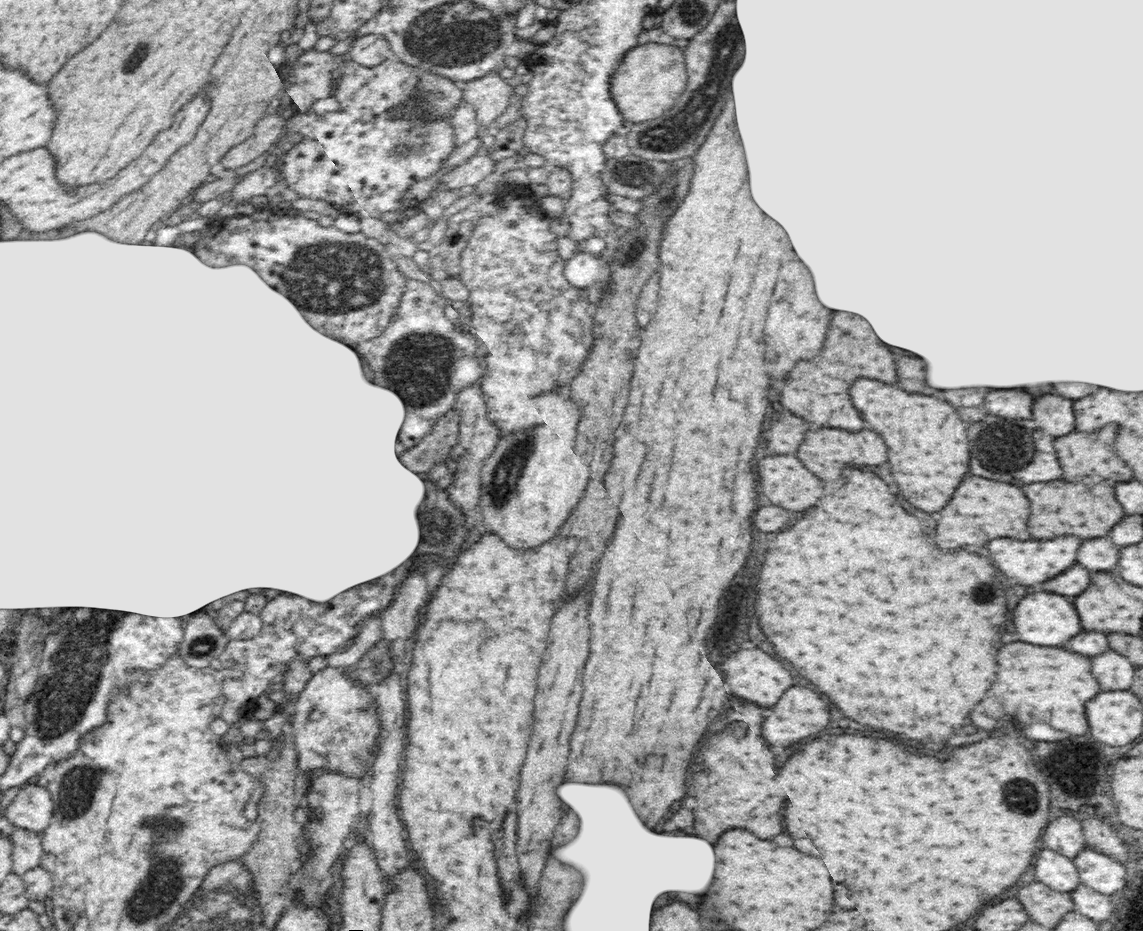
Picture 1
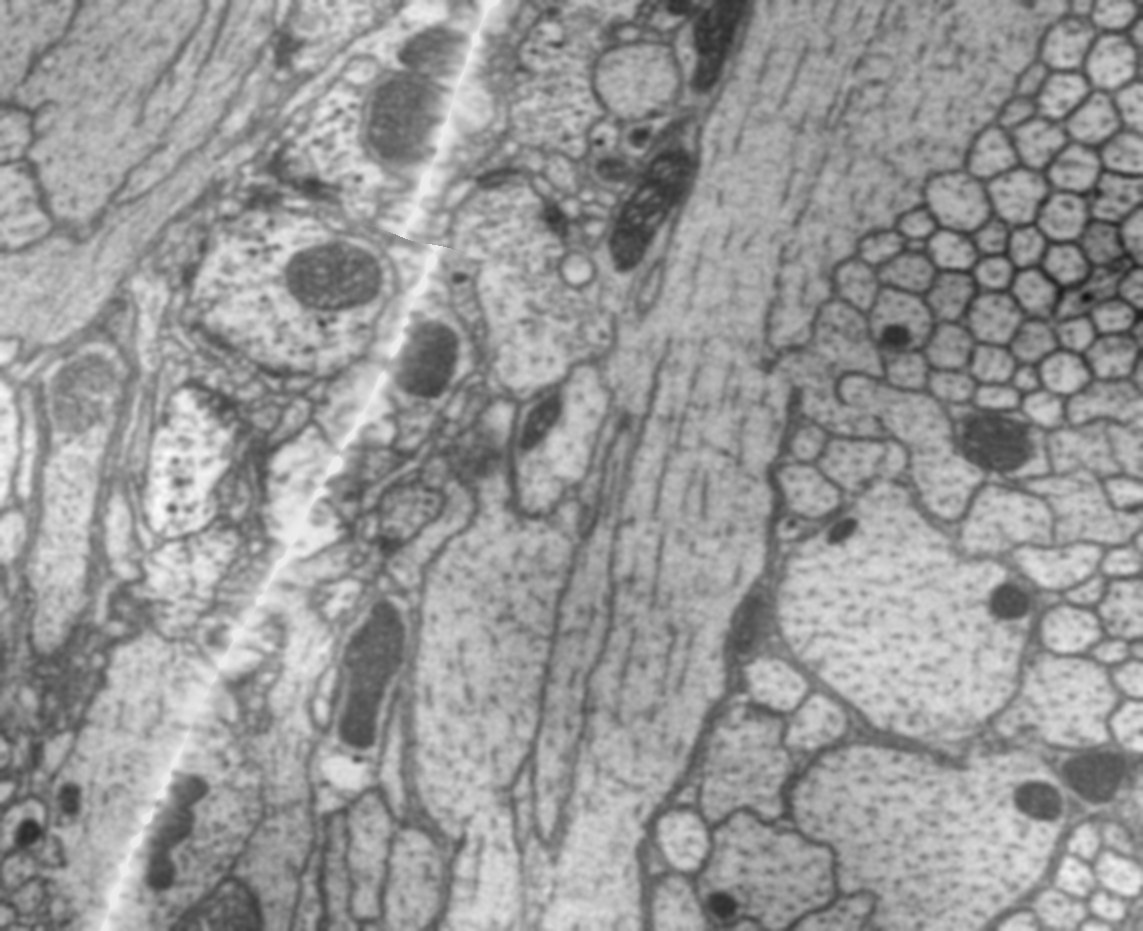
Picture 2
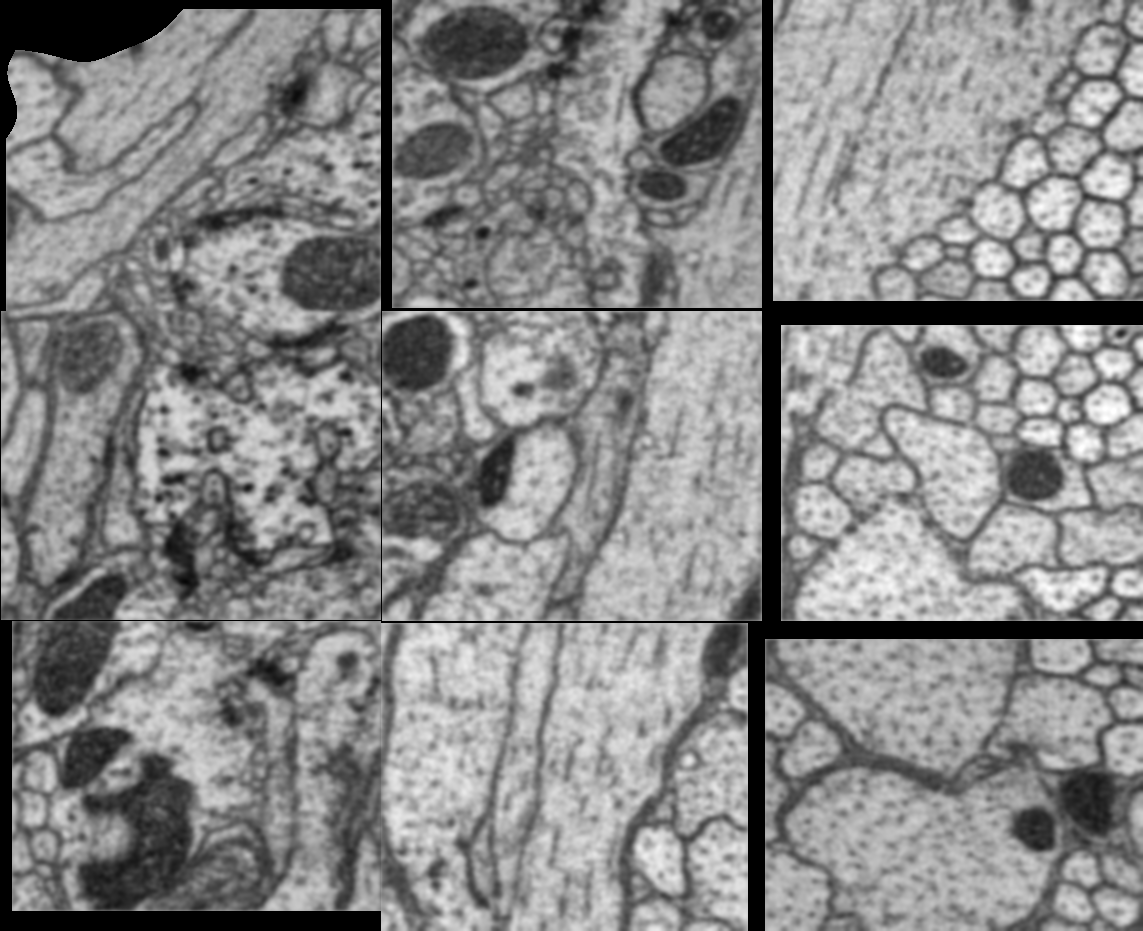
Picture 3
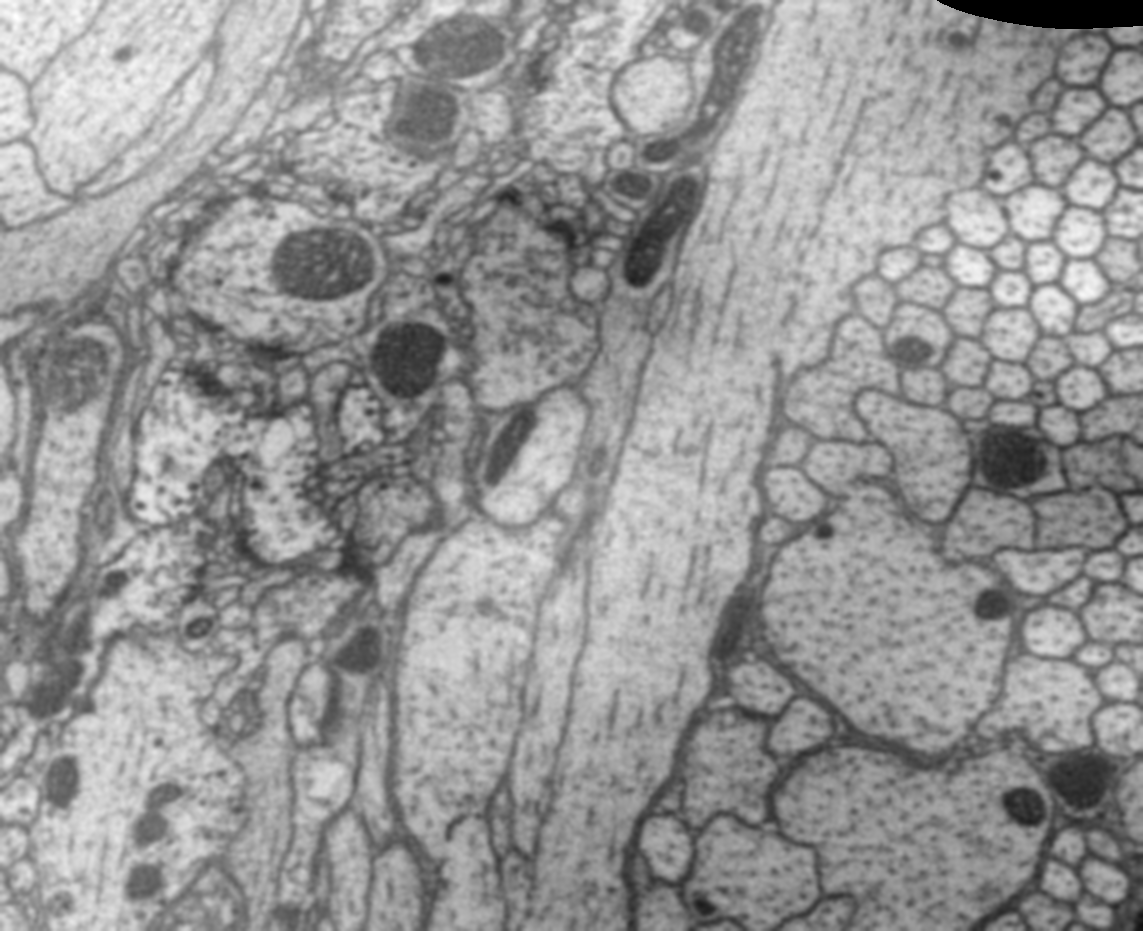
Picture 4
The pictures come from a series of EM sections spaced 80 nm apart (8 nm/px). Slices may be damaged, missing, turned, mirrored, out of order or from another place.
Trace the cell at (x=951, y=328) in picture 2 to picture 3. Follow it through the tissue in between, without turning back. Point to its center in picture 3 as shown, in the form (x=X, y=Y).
(x=996, y=381)

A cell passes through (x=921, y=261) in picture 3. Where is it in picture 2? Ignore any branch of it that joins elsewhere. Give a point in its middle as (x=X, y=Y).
(x=877, y=249)

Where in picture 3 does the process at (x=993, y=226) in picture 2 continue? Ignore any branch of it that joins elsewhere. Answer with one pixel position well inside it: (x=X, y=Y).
(x=1030, y=246)

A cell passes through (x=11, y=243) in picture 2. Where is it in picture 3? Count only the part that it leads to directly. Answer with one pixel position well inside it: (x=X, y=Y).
(x=38, y=173)

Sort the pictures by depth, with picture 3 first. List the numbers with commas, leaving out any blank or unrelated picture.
3, 1, 4, 2

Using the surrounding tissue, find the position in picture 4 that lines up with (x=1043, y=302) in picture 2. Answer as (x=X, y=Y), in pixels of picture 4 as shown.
(x=1055, y=317)

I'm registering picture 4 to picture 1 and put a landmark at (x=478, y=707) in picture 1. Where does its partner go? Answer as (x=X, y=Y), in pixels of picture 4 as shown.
(x=469, y=694)

